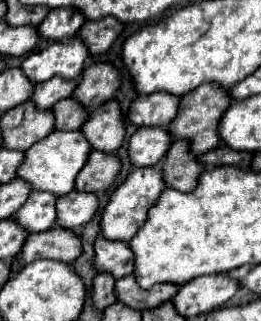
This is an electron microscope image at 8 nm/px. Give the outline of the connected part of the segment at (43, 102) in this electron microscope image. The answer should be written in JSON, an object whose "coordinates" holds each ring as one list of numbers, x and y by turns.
{"coordinates":[[59,77,49,79,49,83,37,83,31,101,37,109,51,109,57,101,71,97,77,81,65,81]]}

